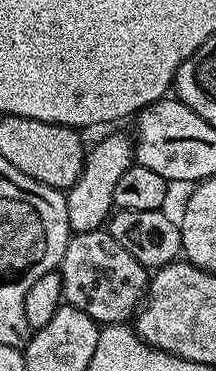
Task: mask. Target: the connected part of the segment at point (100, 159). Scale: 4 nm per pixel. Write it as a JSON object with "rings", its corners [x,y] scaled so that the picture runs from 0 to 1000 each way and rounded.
{"rings":[[[505,358],[435,402],[398,410],[370,482],[306,518],[310,585],[324,620],[352,628],[463,620],[528,566],[532,507],[625,434],[625,391],[579,358]]]}

